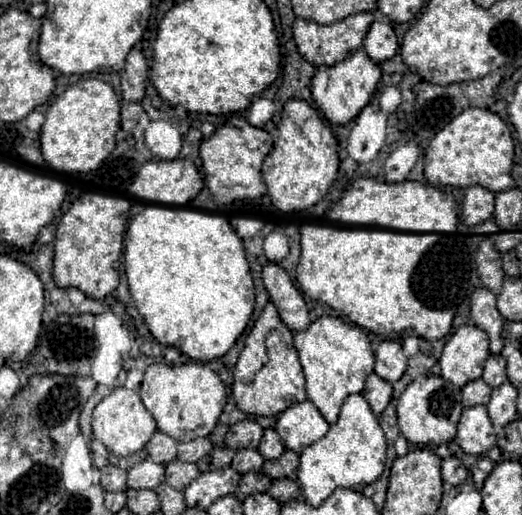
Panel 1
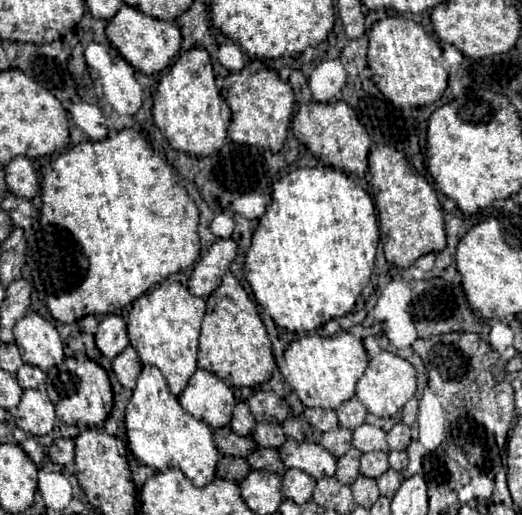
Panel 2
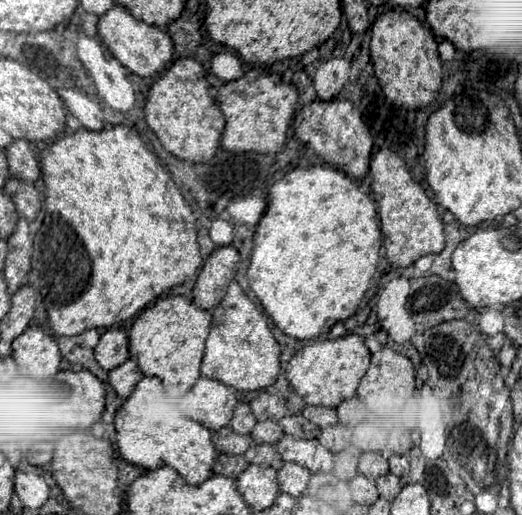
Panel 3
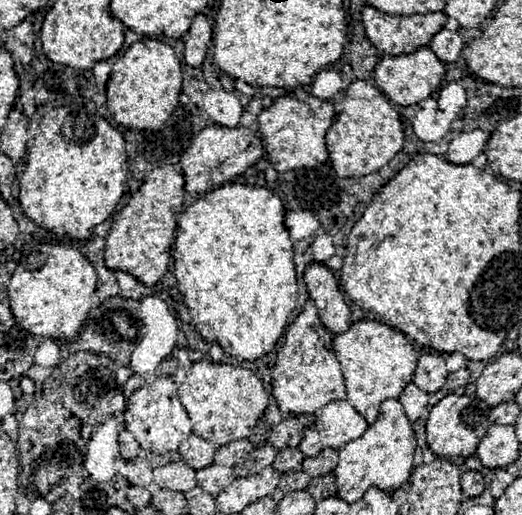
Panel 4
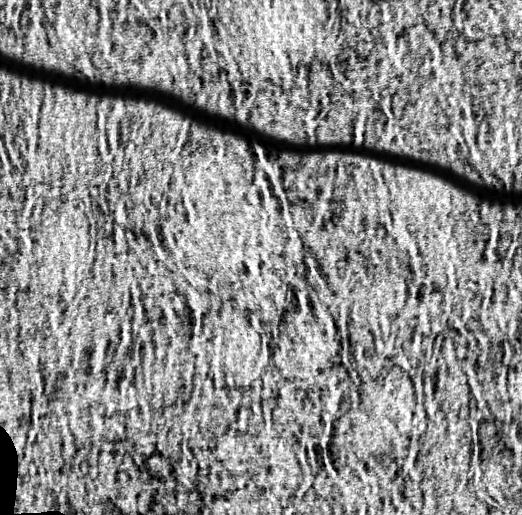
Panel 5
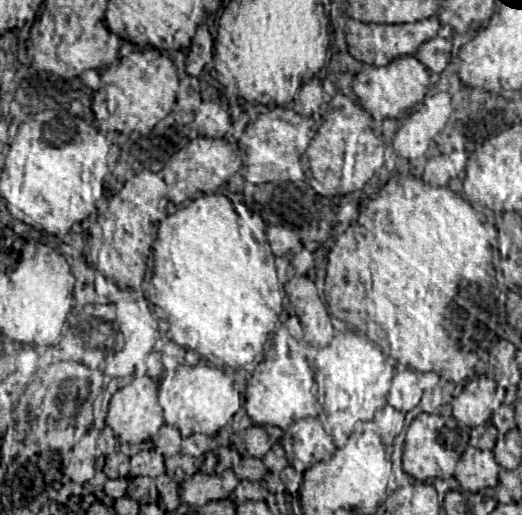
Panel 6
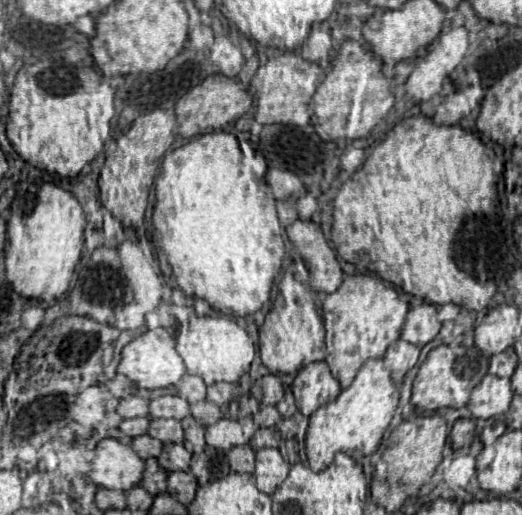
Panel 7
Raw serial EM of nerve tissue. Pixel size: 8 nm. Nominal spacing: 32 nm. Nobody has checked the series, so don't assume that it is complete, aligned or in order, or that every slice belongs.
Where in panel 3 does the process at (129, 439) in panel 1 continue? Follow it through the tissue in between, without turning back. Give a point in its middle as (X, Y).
(388, 381)

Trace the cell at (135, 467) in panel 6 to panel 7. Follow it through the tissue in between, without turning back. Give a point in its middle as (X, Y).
(167, 406)

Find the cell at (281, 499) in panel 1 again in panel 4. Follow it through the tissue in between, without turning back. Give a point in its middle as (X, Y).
(326, 485)

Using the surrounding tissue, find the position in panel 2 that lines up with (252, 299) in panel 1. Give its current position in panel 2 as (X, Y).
(247, 271)

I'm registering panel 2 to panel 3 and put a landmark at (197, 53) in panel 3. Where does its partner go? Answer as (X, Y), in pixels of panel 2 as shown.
(204, 42)

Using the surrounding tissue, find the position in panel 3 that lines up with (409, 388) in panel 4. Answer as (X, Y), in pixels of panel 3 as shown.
(131, 366)

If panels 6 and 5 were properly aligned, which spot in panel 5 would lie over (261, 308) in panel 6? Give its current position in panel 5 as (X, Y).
(277, 257)

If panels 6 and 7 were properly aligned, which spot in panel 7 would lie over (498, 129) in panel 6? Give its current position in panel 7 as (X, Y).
(516, 62)

